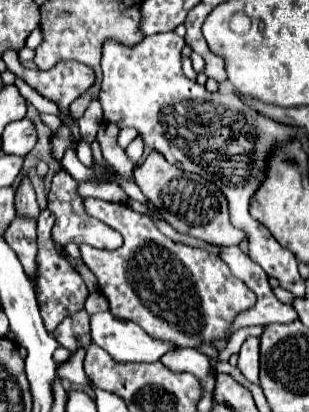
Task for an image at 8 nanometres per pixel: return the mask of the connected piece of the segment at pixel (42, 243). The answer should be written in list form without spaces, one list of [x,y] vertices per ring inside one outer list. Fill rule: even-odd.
[[[43,210],[37,218],[37,272],[35,272],[35,294],[37,294],[37,302],[39,302],[39,310],[43,316],[43,324],[47,328],[47,332],[51,334],[59,322],[67,316],[77,314],[79,310],[83,310],[85,298],[87,298],[87,288],[81,280],[81,276],[71,268],[71,264],[53,248],[51,242],[51,228],[53,228],[55,216],[49,210]]]

